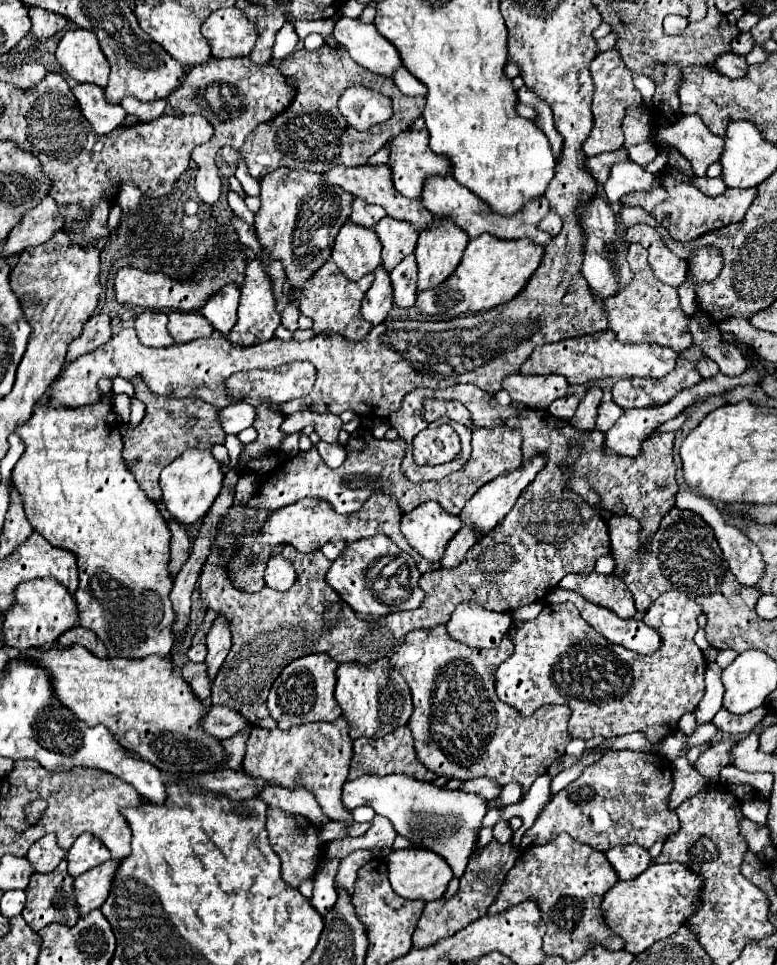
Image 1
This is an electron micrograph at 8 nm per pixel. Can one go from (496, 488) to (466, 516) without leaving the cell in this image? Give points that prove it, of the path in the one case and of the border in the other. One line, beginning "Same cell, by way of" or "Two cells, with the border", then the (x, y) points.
Same cell, by way of (480, 504)

